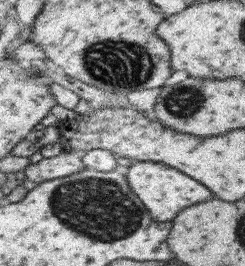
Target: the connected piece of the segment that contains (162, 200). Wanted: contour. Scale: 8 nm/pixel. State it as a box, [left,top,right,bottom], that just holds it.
[125,162,214,222]

